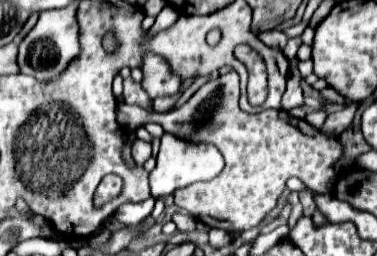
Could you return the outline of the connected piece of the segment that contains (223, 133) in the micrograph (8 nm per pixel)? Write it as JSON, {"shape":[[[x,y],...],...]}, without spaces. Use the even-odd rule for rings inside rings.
{"shape":[[[230,71],[226,75],[220,75],[216,79],[210,79],[204,83],[182,107],[176,107],[168,113],[162,113],[164,119],[160,119],[160,125],[166,133],[172,133],[178,139],[190,141],[190,143],[212,143],[220,149],[226,165],[218,177],[212,181],[200,181],[192,183],[188,187],[182,187],[174,193],[174,203],[192,215],[194,219],[202,221],[208,227],[224,229],[230,235],[244,233],[256,225],[260,225],[266,215],[278,205],[280,195],[286,189],[286,181],[290,177],[298,177],[312,191],[325,194],[332,191],[336,185],[338,173],[334,171],[334,163],[344,155],[344,145],[338,137],[328,135],[304,119],[294,119],[294,125],[290,123],[290,115],[282,109],[266,109],[260,113],[246,113],[238,105],[240,101],[240,89],[238,89],[238,73]]]}

